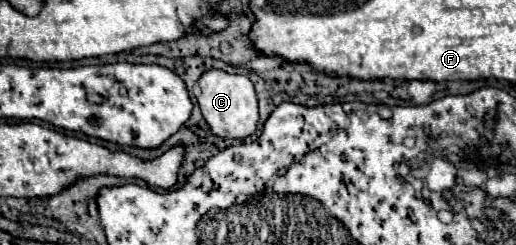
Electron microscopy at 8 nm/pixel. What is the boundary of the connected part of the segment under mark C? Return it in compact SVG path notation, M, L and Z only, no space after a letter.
M205 71L199 79L201 95L197 103L201 107L201 115L209 125L209 131L221 139L245 139L255 133L259 113L257 113L257 95L253 83L245 75L231 75L225 71Z

